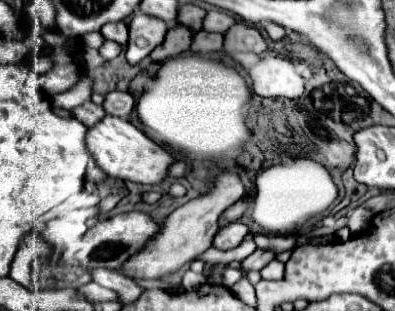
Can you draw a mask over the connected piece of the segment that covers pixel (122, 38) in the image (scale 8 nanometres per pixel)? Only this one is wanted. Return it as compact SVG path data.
M124 22L106 24L106 26L102 26L100 34L102 34L106 40L114 40L114 42L118 42L120 46L126 46L126 42L128 42L128 26L126 26Z

